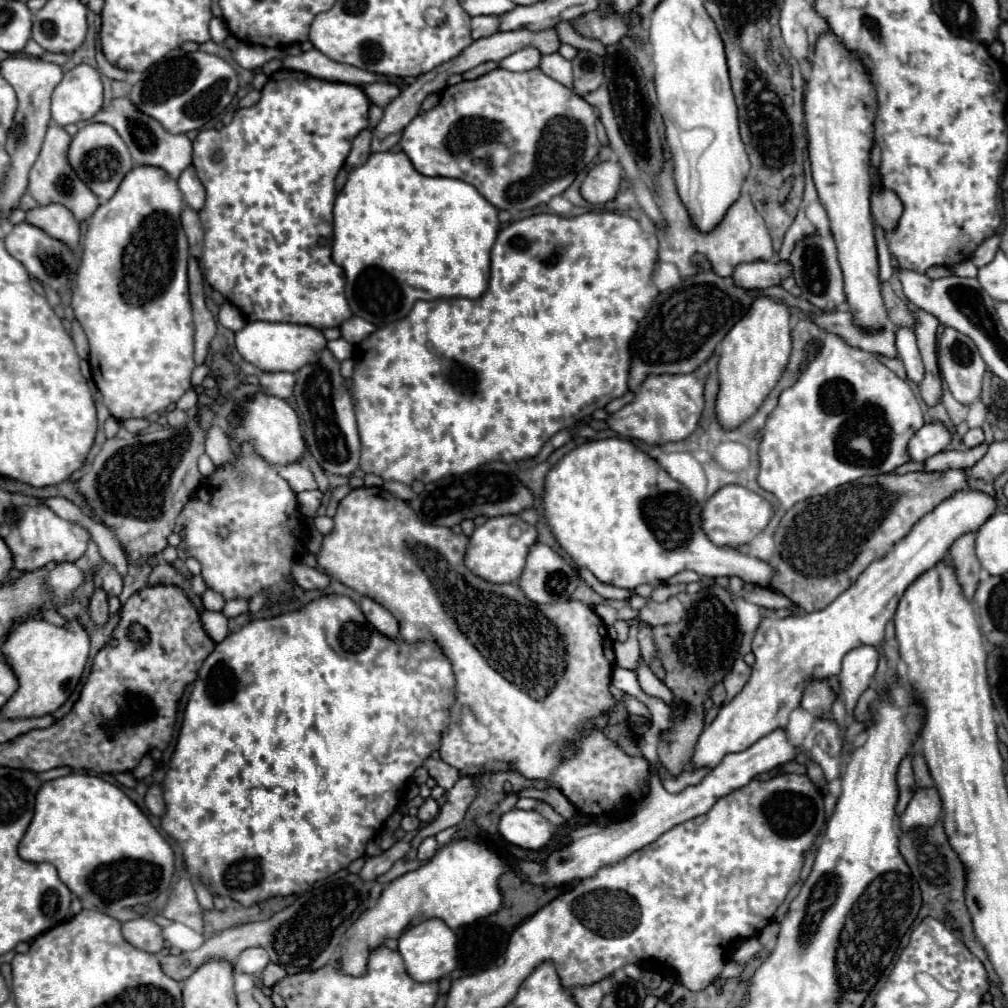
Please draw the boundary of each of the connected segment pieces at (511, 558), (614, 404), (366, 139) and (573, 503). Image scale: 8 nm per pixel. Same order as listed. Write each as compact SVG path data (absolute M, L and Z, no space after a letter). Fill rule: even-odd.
M497 516L489 518L483 526L477 526L469 538L469 548L465 550L465 566L483 580L493 584L505 584L517 580L525 566L529 548L537 542L535 526L523 522L517 516Z
M629 391L628 393L626 393L623 397L613 400L611 401L606 407L605 409L607 410L608 413L612 414L615 413L617 411L619 411L623 406L625 406L626 404L632 402L634 399L634 393Z
M365 128L365 130L361 130L361 132L357 134L357 138L353 140L353 148L351 148L351 152L349 152L349 156L347 156L347 162L345 162L347 168L361 166L361 164L369 158L369 154L371 154L369 144L371 144L371 132Z
M623 438L585 442L565 454L545 478L543 510L545 522L557 544L579 568L587 568L603 584L633 590L641 584L667 580L681 570L693 570L699 576L739 576L743 582L755 586L771 586L773 568L735 548L715 546L701 530L701 506L689 496L689 490L673 480L651 456Z

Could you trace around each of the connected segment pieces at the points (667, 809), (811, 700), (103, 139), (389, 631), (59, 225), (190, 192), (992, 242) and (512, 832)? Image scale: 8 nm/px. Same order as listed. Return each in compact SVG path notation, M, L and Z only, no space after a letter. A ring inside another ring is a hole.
M652 722L650 729L642 735L639 744L643 757L649 762L649 770L652 774L649 794L645 798L641 798L635 804L635 810L631 814L627 814L627 818L623 818L623 820L615 820L615 822L609 822L605 825L592 823L586 825L580 832L573 831L571 842L567 846L563 846L561 850L553 850L549 854L549 858L545 860L545 874L547 874L547 880L543 882L545 888L563 886L563 884L569 884L573 880L585 880L585 878L593 876L599 868L613 866L613 864L625 860L633 852L637 852L637 850L645 848L647 844L651 844L653 840L657 840L661 834L665 834L673 826L709 812L709 808L721 796L749 784L749 780L753 780L757 774L769 772L769 770L777 768L779 764L785 764L785 762L789 762L797 756L797 750L795 750L795 746L791 746L787 742L785 732L773 730L771 734L767 734L759 742L755 742L751 748L747 748L745 752L725 756L721 760L721 764L715 766L699 784L687 786L679 794L671 794L661 786L661 780L659 780L656 771L660 731L653 726Z
M821 680L821 682L809 684L809 688L801 700L801 706L805 710L815 712L817 716L825 716L831 710L833 700L835 700L835 692L833 692L829 680Z
M87 124L79 128L79 132L71 138L67 160L87 188L101 200L109 200L117 192L125 174L133 168L129 148L125 148L125 142L109 124Z
M361 598L361 610L365 614L365 618L373 624L373 628L377 628L377 632L381 632L387 638L399 638L399 624L397 620L391 616L389 610L385 610L381 604L377 604L371 598Z
M61 204L37 206L27 212L25 222L41 228L55 240L61 240L63 244L69 244L69 248L73 250L77 250L79 246L79 222Z
M189 166L181 178L179 178L179 190L183 194L183 200L187 202L187 206L191 206L193 210L201 210L203 204L205 204L205 188L203 184L199 182L197 174L195 174L195 168Z
M993 236L993 238L985 240L985 242L983 242L975 252L973 252L971 262L973 262L977 268L981 268L981 266L989 264L989 262L993 260L995 252L999 250L999 242L1001 242L1001 238L999 238L999 236Z
M513 808L499 818L499 834L515 846L527 850L539 850L551 840L549 822L535 810L519 810Z

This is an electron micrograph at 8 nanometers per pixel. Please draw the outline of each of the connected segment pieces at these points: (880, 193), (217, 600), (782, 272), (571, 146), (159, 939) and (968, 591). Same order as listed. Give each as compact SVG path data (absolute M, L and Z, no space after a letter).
M871 168L871 180L873 180L873 186L871 186L873 224L879 226L883 232L891 232L893 228L897 228L897 222L903 214L903 204L893 190L887 190L885 186L881 186L879 170Z
M207 590L207 592L201 596L201 600L203 600L203 606L205 606L205 610L221 612L221 608L225 606L225 600L223 600L223 596L221 596L221 594L217 594L217 592L213 592L213 590Z
M757 260L749 264L739 264L733 272L733 280L737 286L747 288L747 290L765 290L771 286L781 284L785 276L791 276L793 268L789 268L789 260Z
M495 68L495 70L487 72L485 76L481 76L477 80L471 80L471 82L469 80L463 80L463 82L455 84L455 86L447 86L443 90L441 100L439 100L439 104L435 108L417 114L407 124L407 128L401 134L401 142L399 144L401 144L403 152L409 156L409 160L413 162L413 166L417 168L417 172L421 172L425 176L449 176L449 178L457 178L457 180L469 182L469 184L473 184L479 190L479 194L485 200L489 200L499 210L529 210L529 208L535 208L539 204L549 202L557 194L563 194L571 186L571 182L575 180L575 176L597 156L601 144L597 140L595 122L597 122L597 116L595 116L595 110L593 110L591 104L587 104L581 96L577 96L567 86L563 86L563 84L555 82L553 78L545 76L539 68L525 70L525 72L511 72L511 70Z
M143 916L143 918L135 918L129 922L123 922L121 926L123 938L127 942L131 942L131 946L143 950L143 952L151 952L157 954L163 950L163 936L161 936L161 926L155 924L151 918Z
M967 532L963 534L949 550L947 556L947 564L951 564L955 568L957 574L957 582L961 586L961 592L967 600L973 598L977 584L979 584L979 570L981 564L975 556L975 532Z

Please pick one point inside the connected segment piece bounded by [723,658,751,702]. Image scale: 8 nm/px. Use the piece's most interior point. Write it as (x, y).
(737, 678)

